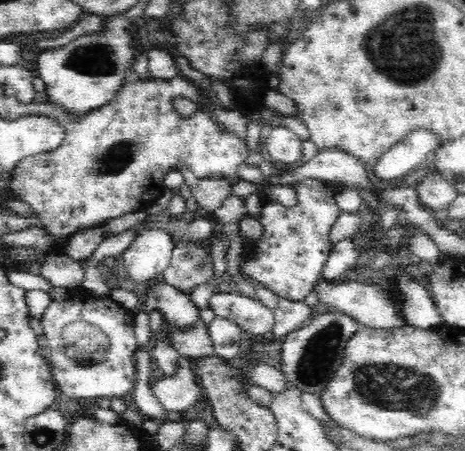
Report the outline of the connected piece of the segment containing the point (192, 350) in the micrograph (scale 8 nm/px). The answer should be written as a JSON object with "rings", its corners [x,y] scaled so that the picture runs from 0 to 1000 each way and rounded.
{"rings":[[[437,716],[422,721],[415,729],[376,729],[363,723],[357,743],[372,758],[378,778],[411,796],[437,792],[462,792],[465,778],[458,754],[452,749],[447,723]]]}

